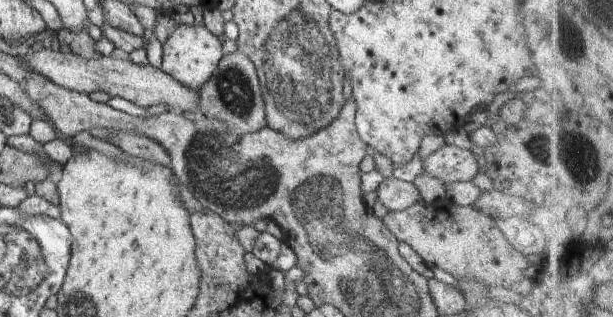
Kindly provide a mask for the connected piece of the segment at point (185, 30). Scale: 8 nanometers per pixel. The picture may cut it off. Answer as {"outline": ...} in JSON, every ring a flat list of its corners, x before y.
{"outline":[[195,22,193,25,177,24,173,31,169,29,169,38,163,43,161,69,167,76,173,77,185,87,199,91,215,73,221,59,223,59,221,41,209,32,202,22]]}

